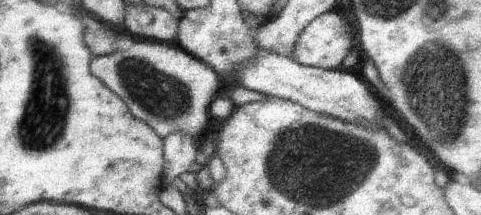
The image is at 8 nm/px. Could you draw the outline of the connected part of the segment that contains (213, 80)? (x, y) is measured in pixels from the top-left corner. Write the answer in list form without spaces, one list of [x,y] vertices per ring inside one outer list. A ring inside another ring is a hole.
[[[157,40],[134,41],[125,51],[114,51],[112,54],[97,56],[90,62],[91,73],[102,81],[113,93],[116,93],[129,108],[134,118],[144,121],[164,140],[175,132],[183,132],[193,137],[197,144],[207,137],[209,127],[210,105],[220,95],[219,77],[207,64],[181,50],[171,43]]]

